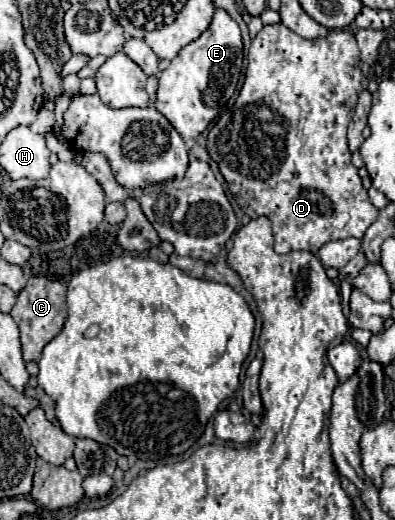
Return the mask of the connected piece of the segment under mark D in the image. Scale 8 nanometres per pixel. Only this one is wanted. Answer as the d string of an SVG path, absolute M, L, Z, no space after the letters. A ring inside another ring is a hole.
M274 24L274 26L264 26L258 36L252 40L252 46L248 50L248 68L246 68L246 80L244 86L240 90L240 96L234 104L234 112L232 112L232 124L230 128L220 128L218 124L218 132L216 132L216 124L210 128L208 134L208 154L210 158L218 164L224 180L228 182L228 188L234 196L234 200L238 202L238 206L250 216L250 218L258 218L258 216L268 216L272 220L272 228L274 228L274 250L278 254L286 254L290 250L308 250L312 254L316 254L326 242L332 240L344 240L344 238L362 238L368 230L368 226L378 218L378 208L372 206L372 202L368 200L368 194L362 186L362 180L358 176L358 170L352 166L350 162L350 150L348 150L348 140L346 140L346 130L348 124L354 116L354 108L358 102L360 92L364 92L368 86L368 80L364 78L364 74L360 72L360 50L356 46L356 38L350 30L330 30L326 38L316 38L316 40L306 40L300 38L298 34L294 34L292 30L288 30L284 24ZM292 108L298 108L298 116L292 118L290 112L294 112Z

